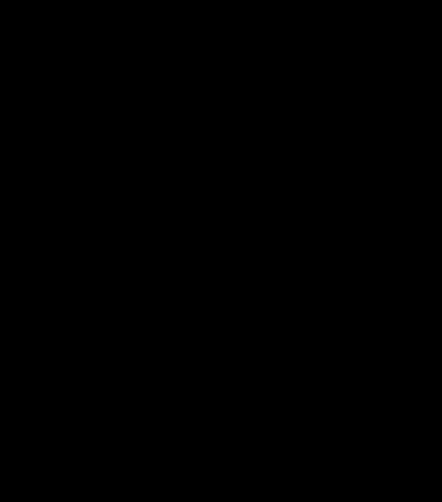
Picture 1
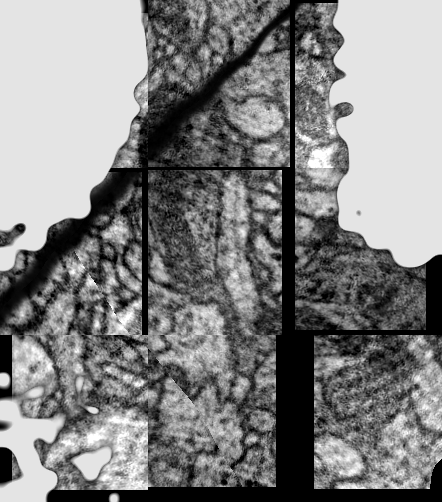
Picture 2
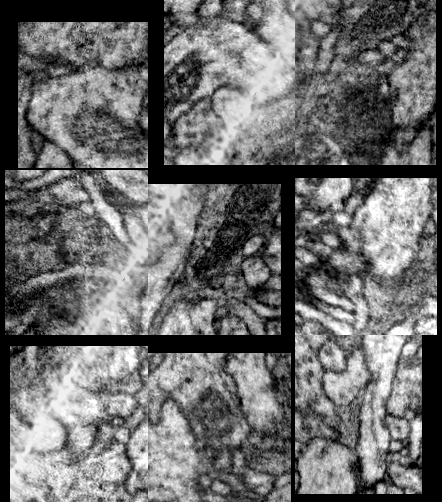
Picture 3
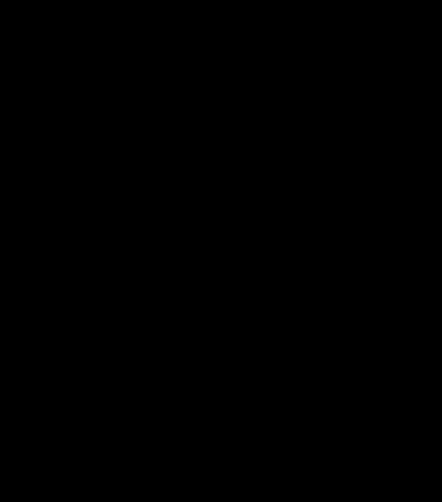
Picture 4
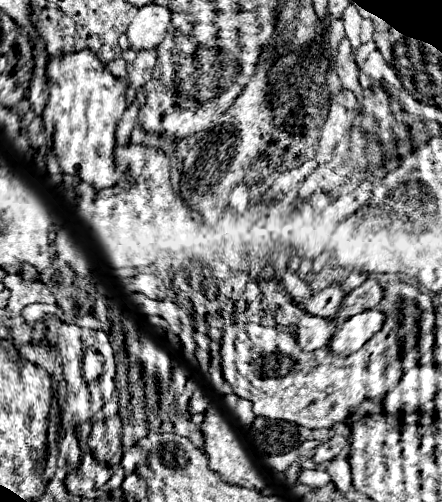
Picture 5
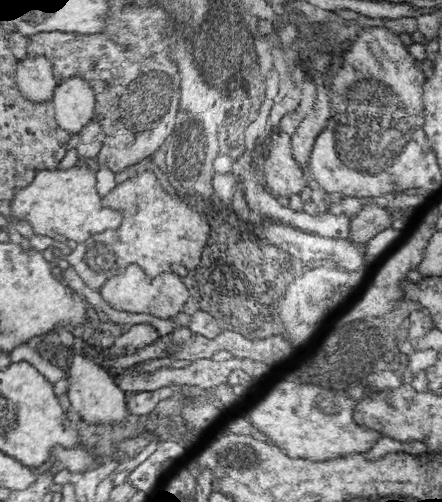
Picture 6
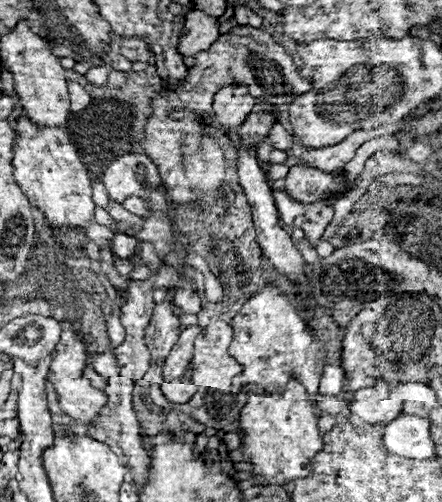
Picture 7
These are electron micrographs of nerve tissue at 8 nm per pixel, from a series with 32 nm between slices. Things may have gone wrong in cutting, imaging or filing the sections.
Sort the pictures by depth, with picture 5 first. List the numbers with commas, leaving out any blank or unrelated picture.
5, 6, 7, 2, 3

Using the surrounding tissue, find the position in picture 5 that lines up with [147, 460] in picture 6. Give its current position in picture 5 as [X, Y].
[79, 330]

